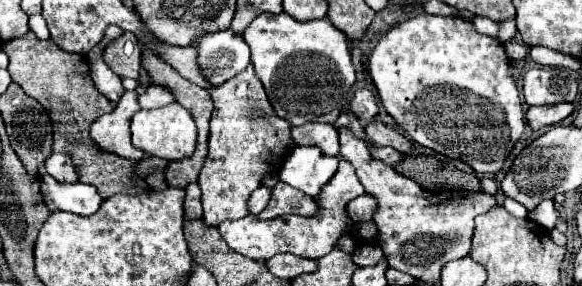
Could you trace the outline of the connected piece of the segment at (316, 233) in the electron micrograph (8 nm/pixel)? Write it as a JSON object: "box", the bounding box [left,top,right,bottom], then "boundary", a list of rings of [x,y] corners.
{"box":[219,160,365,260],"boundary":[[[347,160],[339,162],[339,170],[337,174],[329,180],[321,189],[320,193],[315,197],[319,206],[315,216],[279,216],[273,220],[253,220],[253,216],[245,216],[241,220],[227,220],[219,224],[219,232],[225,238],[225,242],[229,244],[229,248],[233,248],[235,252],[253,258],[253,260],[265,260],[265,258],[273,258],[275,254],[295,254],[299,258],[323,258],[325,254],[329,254],[333,250],[333,246],[337,244],[337,240],[347,234],[353,228],[353,220],[347,216],[347,204],[361,196],[365,190],[359,182],[359,178],[355,176],[353,166]]]}

